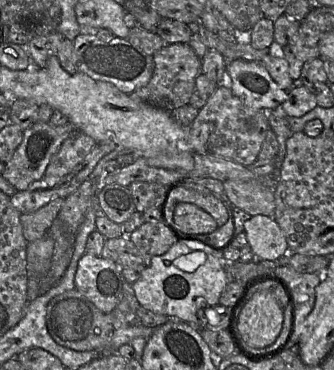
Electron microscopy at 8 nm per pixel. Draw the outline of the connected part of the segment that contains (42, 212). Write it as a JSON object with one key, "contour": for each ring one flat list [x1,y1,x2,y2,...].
{"contour":[[56,198,34,212,21,213,23,234,27,242,32,242,47,235,56,220,65,198]]}

